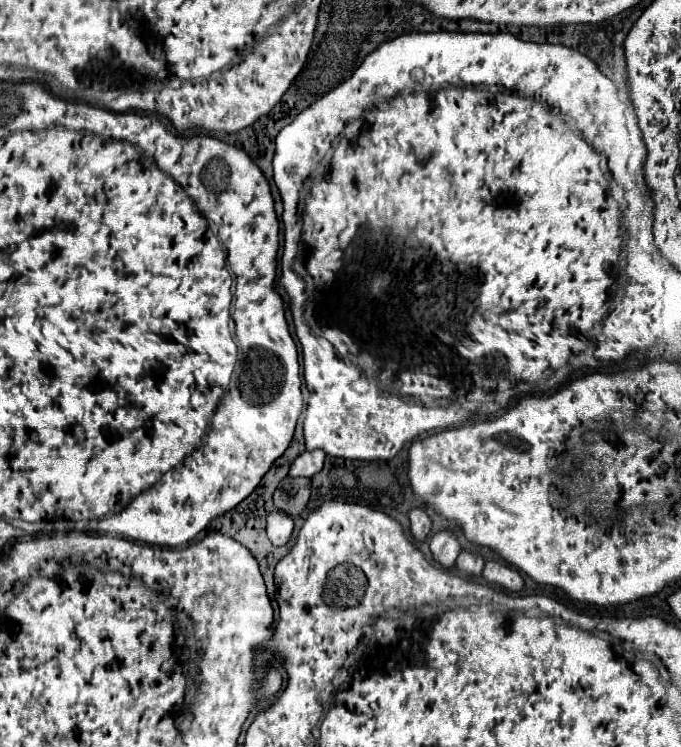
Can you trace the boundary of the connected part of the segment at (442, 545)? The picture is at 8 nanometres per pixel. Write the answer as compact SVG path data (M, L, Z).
M441 531L431 539L431 553L435 561L441 563L445 569L451 569L455 565L459 551L461 551L459 541L449 531Z

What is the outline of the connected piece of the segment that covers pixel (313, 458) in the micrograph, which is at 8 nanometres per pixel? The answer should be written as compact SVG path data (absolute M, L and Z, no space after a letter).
M305 451L303 455L299 455L293 465L289 475L291 477L307 477L311 479L313 475L317 475L323 469L323 461L325 461L325 453L323 451Z

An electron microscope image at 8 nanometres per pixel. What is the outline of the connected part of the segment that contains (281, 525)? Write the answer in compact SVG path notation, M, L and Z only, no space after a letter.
M271 513L267 515L267 537L275 547L287 545L293 533L293 519L285 513Z

